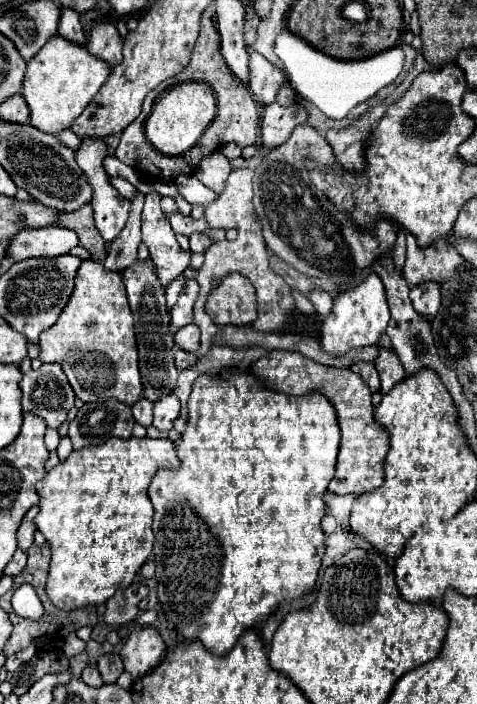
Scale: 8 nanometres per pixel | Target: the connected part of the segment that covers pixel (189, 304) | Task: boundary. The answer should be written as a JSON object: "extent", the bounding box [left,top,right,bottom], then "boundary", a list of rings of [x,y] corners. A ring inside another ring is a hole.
{"extent":[171,281,199,329],"boundary":[[[189,281],[187,289],[179,295],[179,301],[173,305],[173,309],[171,309],[171,325],[175,329],[179,329],[179,327],[193,321],[193,303],[197,299],[197,291],[199,291],[197,281]]]}

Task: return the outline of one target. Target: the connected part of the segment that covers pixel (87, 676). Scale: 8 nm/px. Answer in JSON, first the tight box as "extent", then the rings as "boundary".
{"extent":[81,663,103,687],"boundary":[[[89,663],[89,665],[83,669],[81,679],[83,679],[87,685],[91,685],[91,687],[101,687],[101,685],[103,685],[103,679],[101,679],[99,669],[97,669],[95,663]]]}

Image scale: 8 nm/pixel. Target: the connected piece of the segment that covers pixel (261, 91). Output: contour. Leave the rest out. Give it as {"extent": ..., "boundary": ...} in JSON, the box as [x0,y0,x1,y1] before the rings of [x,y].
{"extent":[247,53,285,105],"boundary":[[[249,53],[249,81],[247,87],[255,101],[261,105],[271,105],[275,101],[277,89],[285,83],[285,75],[273,63],[269,63],[259,53]]]}

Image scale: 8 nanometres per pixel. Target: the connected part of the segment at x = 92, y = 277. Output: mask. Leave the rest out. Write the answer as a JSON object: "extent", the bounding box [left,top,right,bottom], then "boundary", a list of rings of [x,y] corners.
{"extent":[39,259,143,405],"boundary":[[[95,259],[81,261],[71,301],[59,315],[59,321],[39,335],[39,345],[41,361],[61,363],[77,399],[85,403],[115,397],[121,403],[133,405],[143,393],[133,313],[121,273],[107,271]]]}

